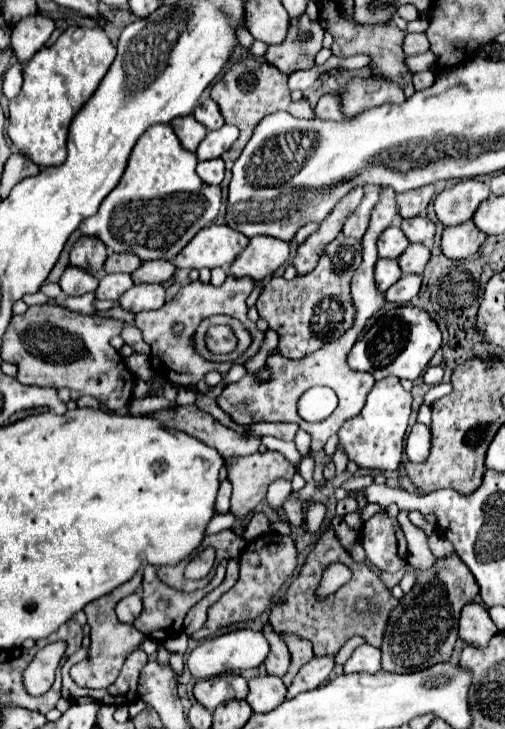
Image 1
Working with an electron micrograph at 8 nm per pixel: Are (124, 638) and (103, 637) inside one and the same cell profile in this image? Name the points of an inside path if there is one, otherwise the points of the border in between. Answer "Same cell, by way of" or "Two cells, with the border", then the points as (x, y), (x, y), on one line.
Same cell, by way of (114, 638)

